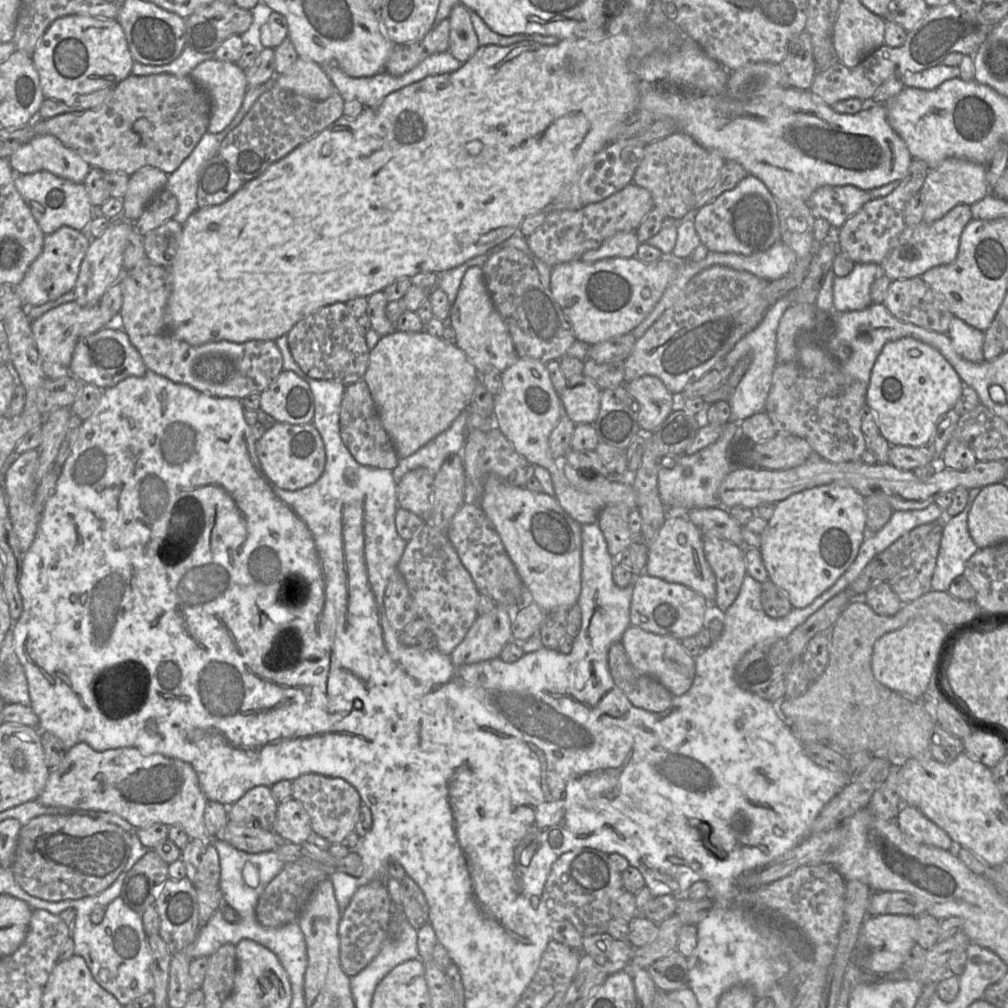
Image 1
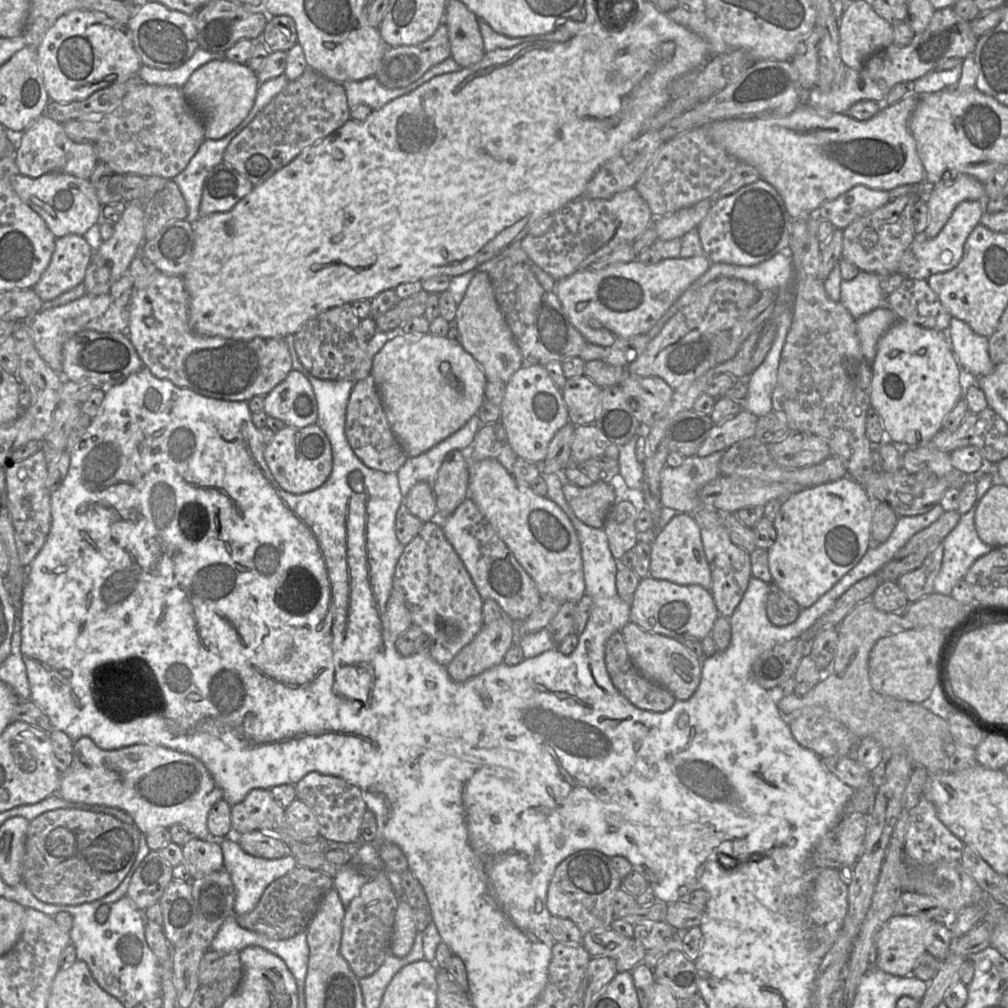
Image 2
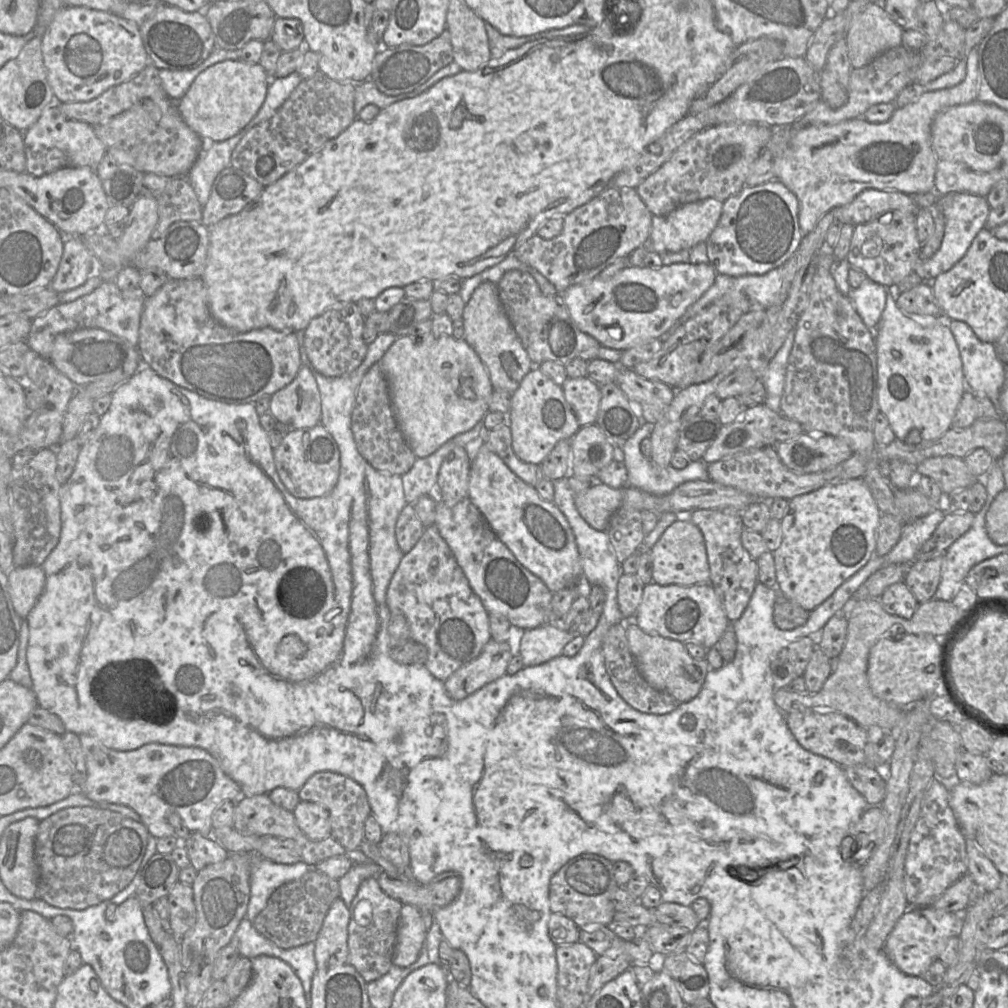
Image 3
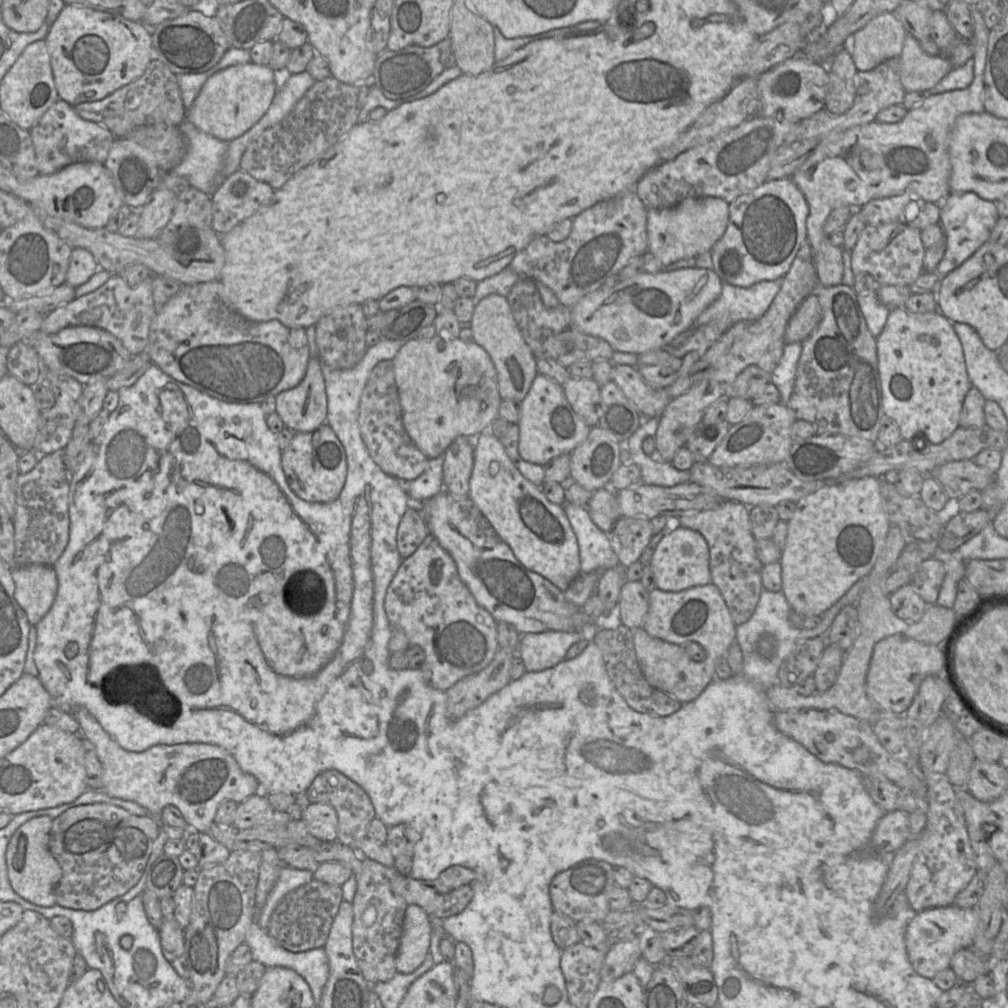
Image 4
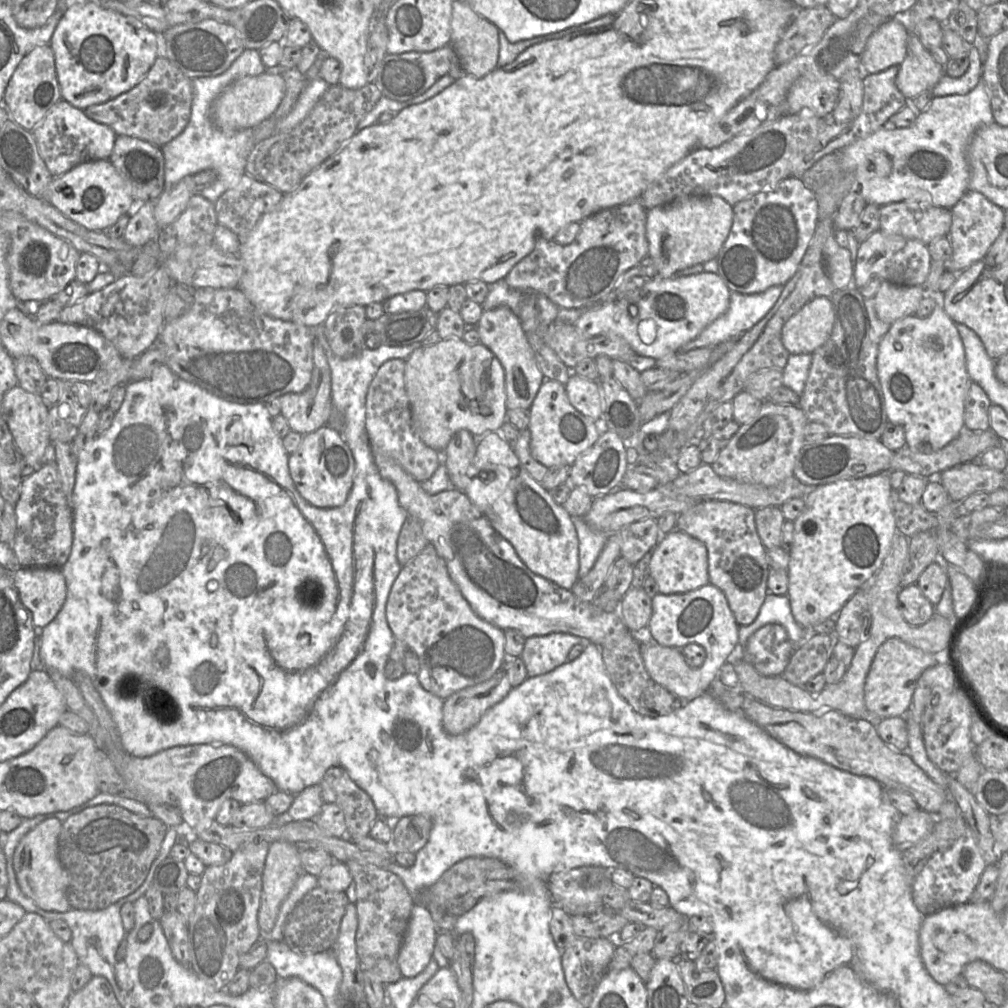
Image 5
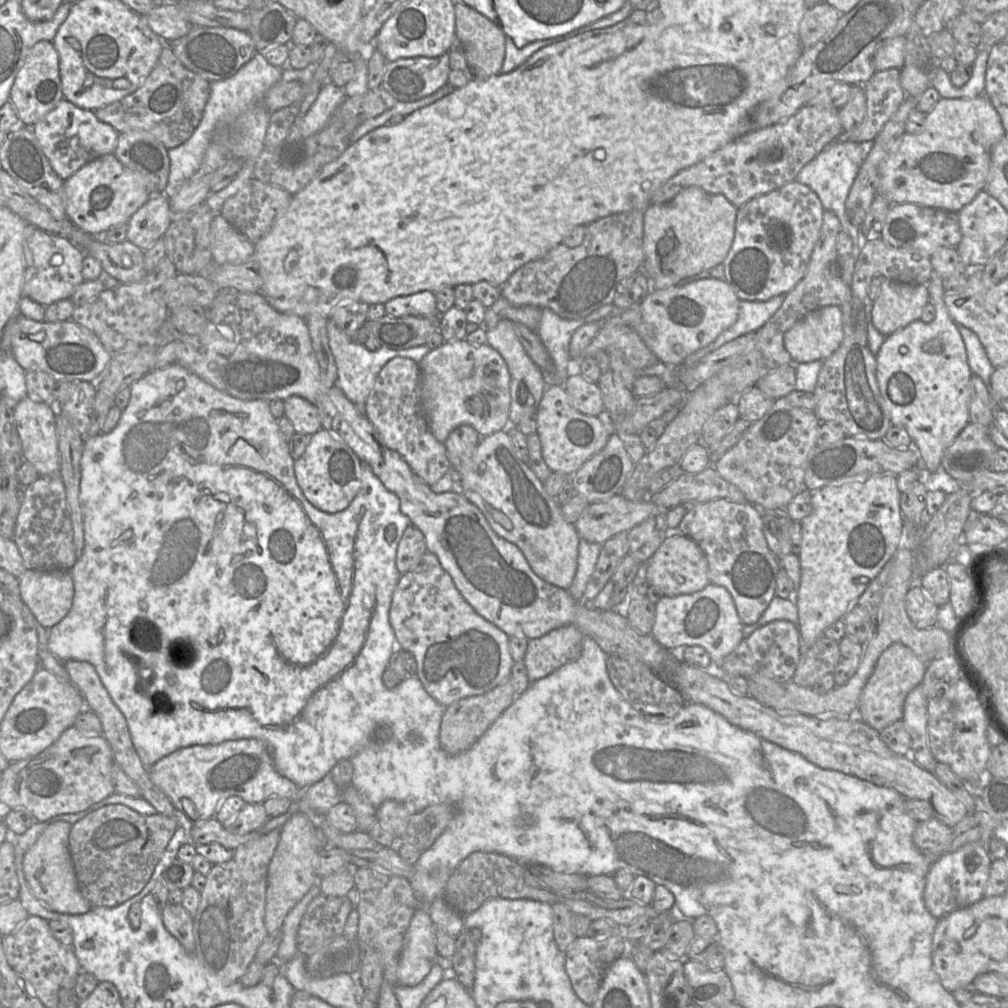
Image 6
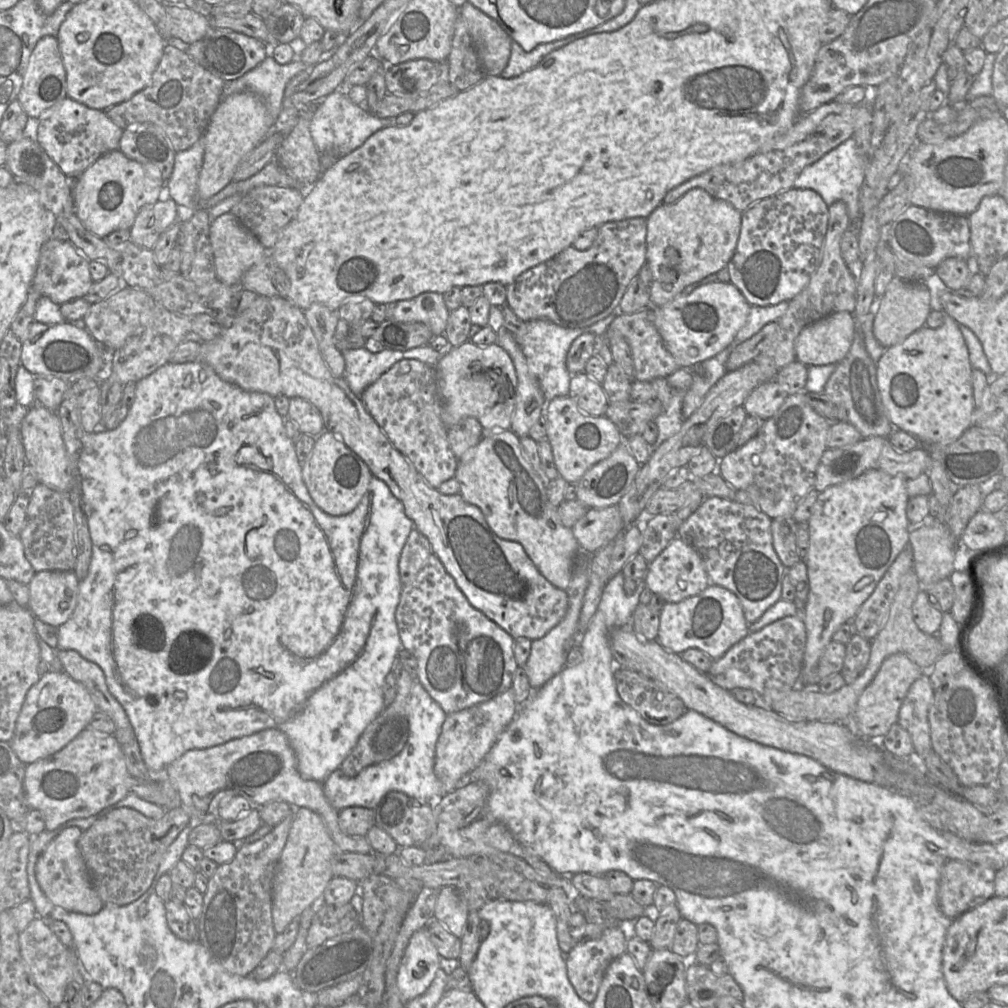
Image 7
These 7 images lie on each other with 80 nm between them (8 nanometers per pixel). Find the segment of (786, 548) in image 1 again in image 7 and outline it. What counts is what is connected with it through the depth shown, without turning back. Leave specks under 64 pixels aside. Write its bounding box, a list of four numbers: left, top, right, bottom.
[794,470,911,688]

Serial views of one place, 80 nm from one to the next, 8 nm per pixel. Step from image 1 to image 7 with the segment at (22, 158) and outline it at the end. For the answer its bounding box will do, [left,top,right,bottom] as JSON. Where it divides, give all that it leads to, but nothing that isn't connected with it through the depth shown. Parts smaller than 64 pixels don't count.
[37,96,124,179]

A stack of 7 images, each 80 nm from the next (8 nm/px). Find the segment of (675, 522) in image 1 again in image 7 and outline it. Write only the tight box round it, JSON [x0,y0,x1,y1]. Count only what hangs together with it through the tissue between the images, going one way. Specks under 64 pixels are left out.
[646,536,710,603]

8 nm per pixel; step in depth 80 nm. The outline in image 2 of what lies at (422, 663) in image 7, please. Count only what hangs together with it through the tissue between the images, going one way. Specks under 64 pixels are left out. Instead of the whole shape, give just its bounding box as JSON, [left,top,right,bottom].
[393,519,484,666]

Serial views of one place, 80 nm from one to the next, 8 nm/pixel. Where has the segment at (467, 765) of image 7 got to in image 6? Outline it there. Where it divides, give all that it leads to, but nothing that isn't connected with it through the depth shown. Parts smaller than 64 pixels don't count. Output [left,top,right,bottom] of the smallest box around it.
[439,680,515,755]

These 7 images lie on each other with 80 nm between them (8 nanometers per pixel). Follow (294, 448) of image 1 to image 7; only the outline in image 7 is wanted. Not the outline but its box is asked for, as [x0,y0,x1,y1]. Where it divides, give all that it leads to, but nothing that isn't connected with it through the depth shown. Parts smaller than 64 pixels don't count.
[301,430,372,516]

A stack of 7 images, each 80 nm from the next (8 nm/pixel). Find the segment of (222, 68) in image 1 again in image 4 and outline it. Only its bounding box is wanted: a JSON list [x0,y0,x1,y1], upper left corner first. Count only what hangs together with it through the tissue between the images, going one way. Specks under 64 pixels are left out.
[186,62,276,141]

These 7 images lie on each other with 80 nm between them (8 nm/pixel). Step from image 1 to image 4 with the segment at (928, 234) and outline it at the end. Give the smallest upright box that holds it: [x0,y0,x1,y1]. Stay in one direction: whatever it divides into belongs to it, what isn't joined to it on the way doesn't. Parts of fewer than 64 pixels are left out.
[936,192,1000,277]

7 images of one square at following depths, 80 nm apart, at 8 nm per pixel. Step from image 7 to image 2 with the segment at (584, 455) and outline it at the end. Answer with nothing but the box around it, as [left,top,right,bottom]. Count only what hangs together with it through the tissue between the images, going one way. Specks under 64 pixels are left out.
[499,365,569,464]

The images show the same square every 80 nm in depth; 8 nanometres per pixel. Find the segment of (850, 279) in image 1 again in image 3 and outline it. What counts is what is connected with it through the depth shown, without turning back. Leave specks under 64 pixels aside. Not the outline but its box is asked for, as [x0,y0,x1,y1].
[847,279,886,331]

